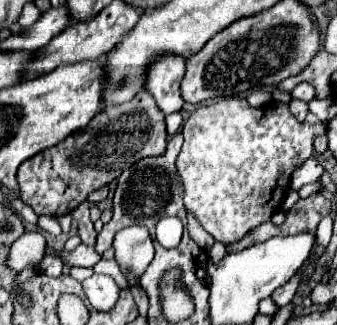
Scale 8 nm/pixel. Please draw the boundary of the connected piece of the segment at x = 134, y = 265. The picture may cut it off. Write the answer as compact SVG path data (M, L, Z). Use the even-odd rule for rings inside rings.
M127 226L115 234L113 240L115 260L121 266L121 272L131 270L135 276L141 276L153 260L153 240L145 226Z

